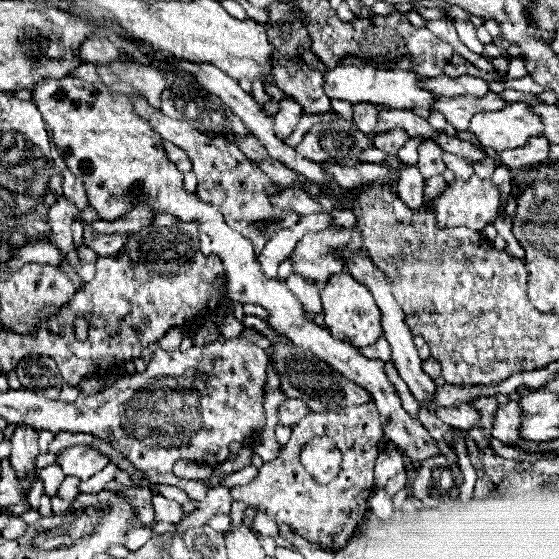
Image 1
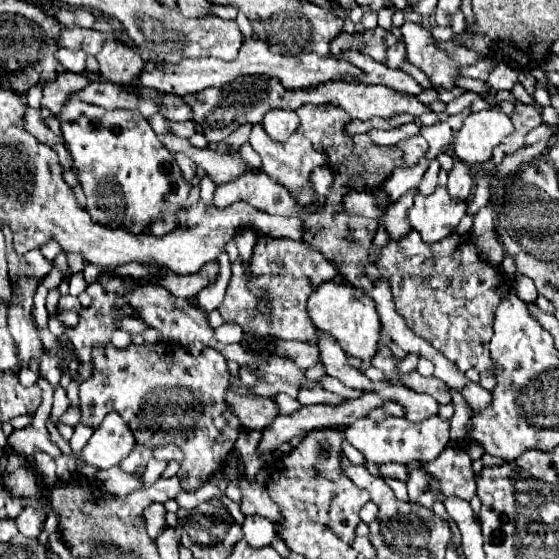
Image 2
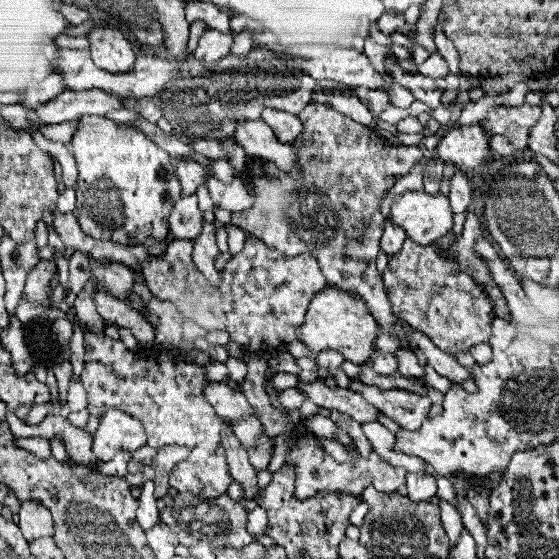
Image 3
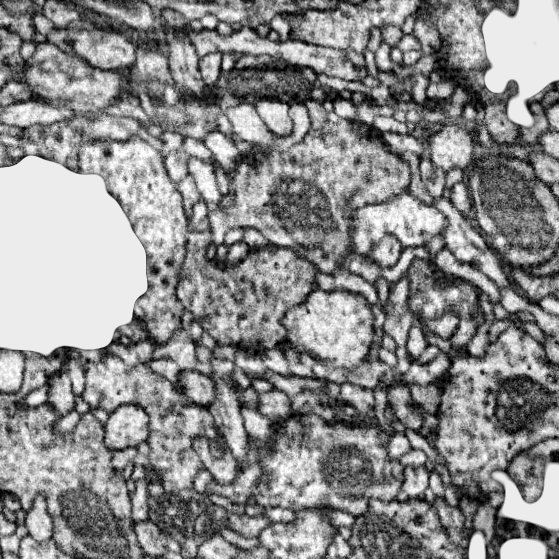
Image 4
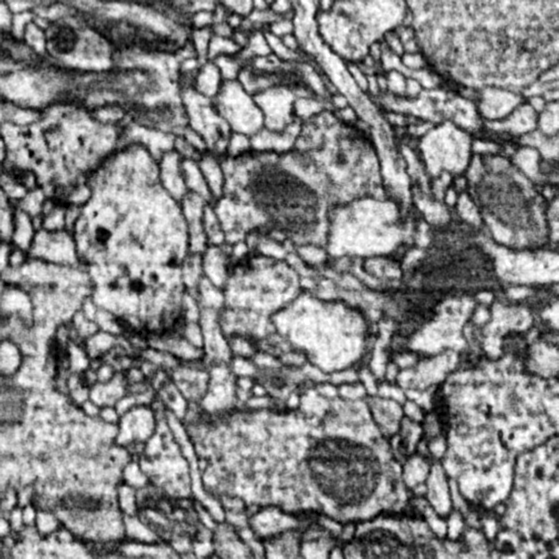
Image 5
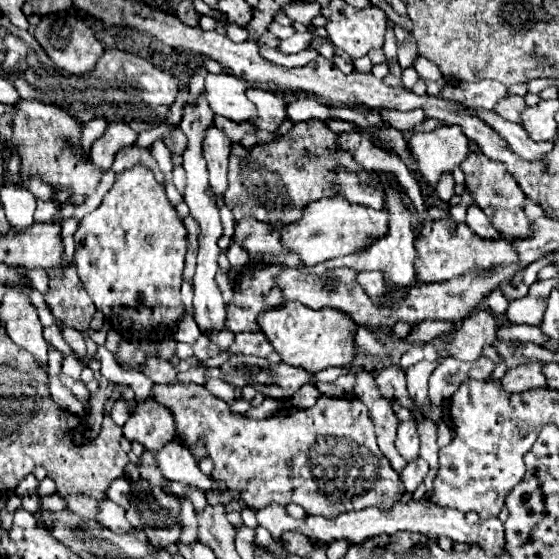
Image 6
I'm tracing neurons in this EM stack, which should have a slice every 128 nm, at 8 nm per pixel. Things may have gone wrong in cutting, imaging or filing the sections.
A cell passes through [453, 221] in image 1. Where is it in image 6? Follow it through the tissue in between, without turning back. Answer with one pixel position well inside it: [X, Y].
[332, 227]

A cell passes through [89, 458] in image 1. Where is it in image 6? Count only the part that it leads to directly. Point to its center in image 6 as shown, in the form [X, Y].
[152, 424]

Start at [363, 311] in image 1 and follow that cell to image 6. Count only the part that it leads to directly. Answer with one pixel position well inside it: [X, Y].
[315, 339]

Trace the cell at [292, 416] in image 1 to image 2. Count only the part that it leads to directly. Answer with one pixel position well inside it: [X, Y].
[257, 413]

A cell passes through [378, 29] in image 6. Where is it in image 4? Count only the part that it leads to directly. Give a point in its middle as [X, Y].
[347, 28]

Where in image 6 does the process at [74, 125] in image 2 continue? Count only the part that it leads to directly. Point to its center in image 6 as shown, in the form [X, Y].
[129, 252]

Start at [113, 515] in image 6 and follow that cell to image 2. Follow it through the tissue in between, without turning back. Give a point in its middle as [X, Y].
[168, 543]

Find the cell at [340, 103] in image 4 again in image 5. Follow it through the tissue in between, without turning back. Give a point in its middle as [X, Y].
[305, 109]

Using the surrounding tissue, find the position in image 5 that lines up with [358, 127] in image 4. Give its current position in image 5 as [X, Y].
[358, 127]

